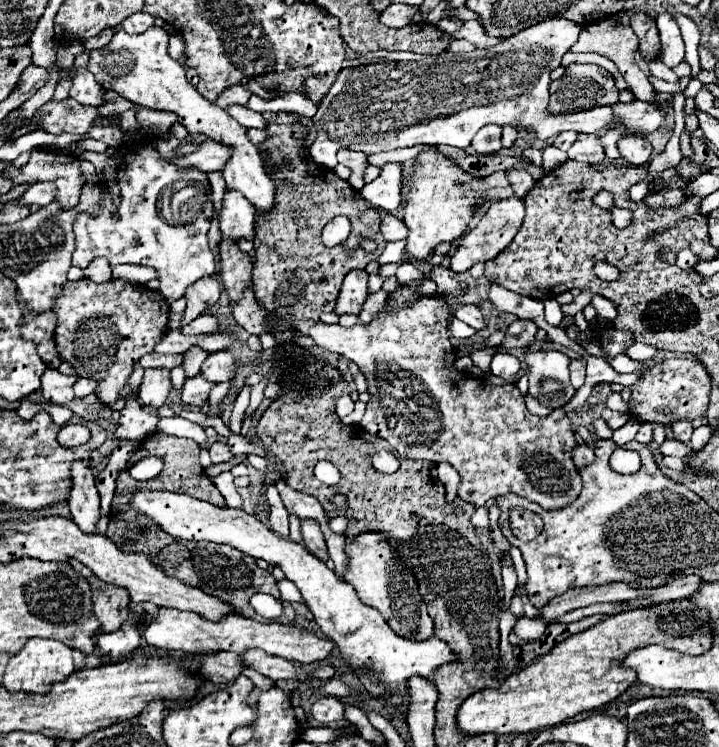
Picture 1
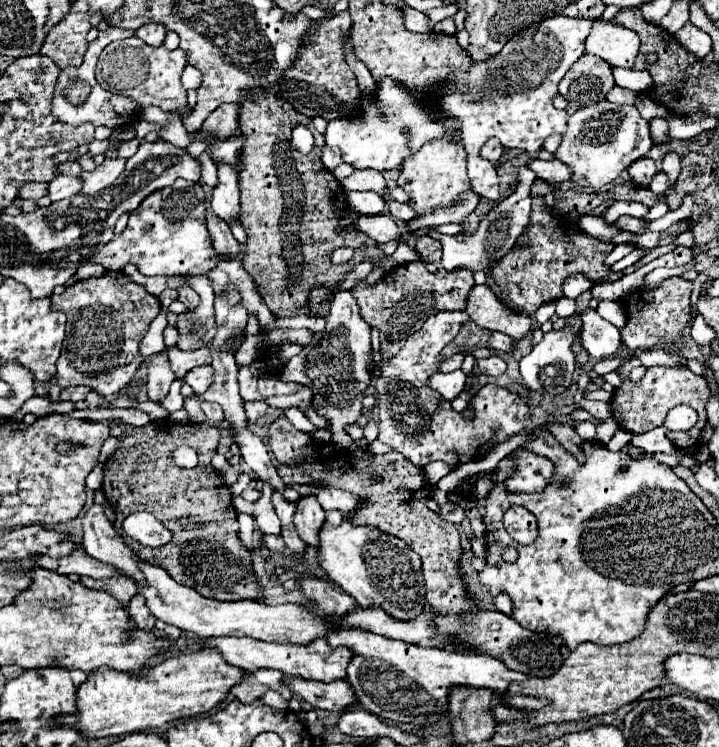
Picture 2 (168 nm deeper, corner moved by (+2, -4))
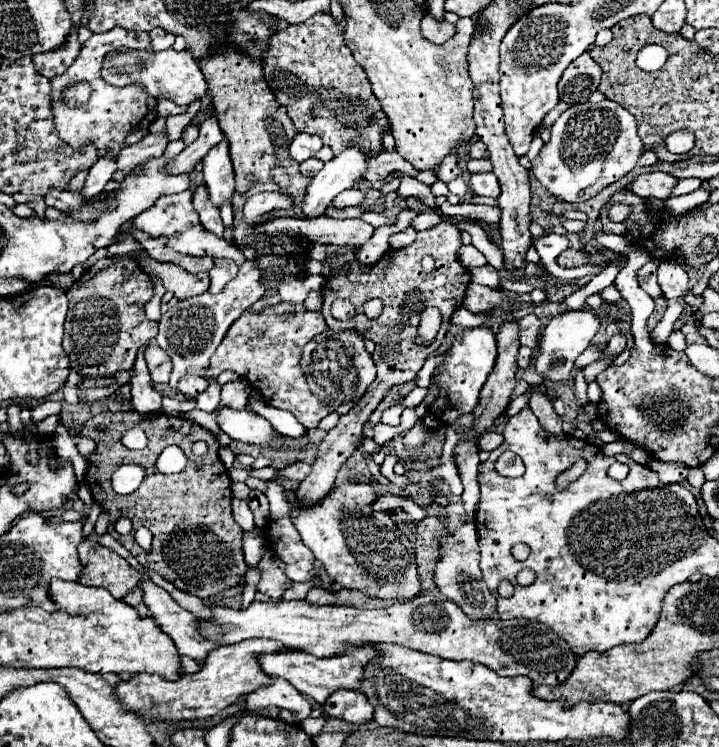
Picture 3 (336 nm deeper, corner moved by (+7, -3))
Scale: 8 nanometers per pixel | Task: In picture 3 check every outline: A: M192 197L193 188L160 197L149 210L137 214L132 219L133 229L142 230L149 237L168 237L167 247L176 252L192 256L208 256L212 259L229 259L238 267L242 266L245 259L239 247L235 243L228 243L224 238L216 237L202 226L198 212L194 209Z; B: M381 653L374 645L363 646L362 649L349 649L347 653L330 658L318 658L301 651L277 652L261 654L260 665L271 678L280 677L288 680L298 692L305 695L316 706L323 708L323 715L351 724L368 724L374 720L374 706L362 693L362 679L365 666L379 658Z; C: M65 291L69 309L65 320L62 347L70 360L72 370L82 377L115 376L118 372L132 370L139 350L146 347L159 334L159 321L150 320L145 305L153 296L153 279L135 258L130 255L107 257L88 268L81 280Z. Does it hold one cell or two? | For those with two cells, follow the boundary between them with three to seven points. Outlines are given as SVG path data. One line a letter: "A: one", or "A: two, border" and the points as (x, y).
A: one
B: two, border (361, 693), (351, 689), (338, 689), (326, 700), (322, 707)
C: one

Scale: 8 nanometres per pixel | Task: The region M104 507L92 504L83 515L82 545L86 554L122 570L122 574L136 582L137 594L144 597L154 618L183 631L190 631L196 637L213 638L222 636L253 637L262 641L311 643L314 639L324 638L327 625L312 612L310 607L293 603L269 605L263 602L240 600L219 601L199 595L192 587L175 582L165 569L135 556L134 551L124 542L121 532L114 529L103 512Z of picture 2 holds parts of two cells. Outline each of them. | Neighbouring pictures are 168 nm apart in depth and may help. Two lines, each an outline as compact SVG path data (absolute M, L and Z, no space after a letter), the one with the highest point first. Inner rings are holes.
M92 504L83 515L82 545L86 554L122 570L136 584L145 584L145 577L136 561L134 551L124 542L121 532L114 529L103 512L104 507Z
M136 557L145 584L136 584L137 594L144 597L154 618L183 631L190 631L196 637L213 638L222 636L253 637L262 641L311 643L314 639L324 638L327 625L312 612L310 607L293 603L269 605L263 602L240 600L219 601L199 595L192 587L175 582L165 569Z

